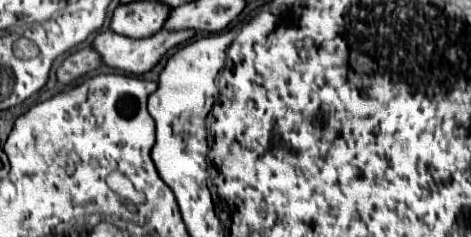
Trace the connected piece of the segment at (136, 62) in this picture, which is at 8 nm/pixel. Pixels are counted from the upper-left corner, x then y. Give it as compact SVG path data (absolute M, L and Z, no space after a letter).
M162 29L156 35L146 37L146 39L130 39L130 37L116 35L112 31L104 31L104 33L98 33L94 37L94 41L92 41L90 47L100 55L102 65L108 65L112 69L122 69L122 71L128 71L128 73L134 73L134 75L142 75L142 73L150 71L172 47L176 47L180 43L186 43L192 37L194 37L194 31L192 29L174 31L174 33L164 33L164 29Z

